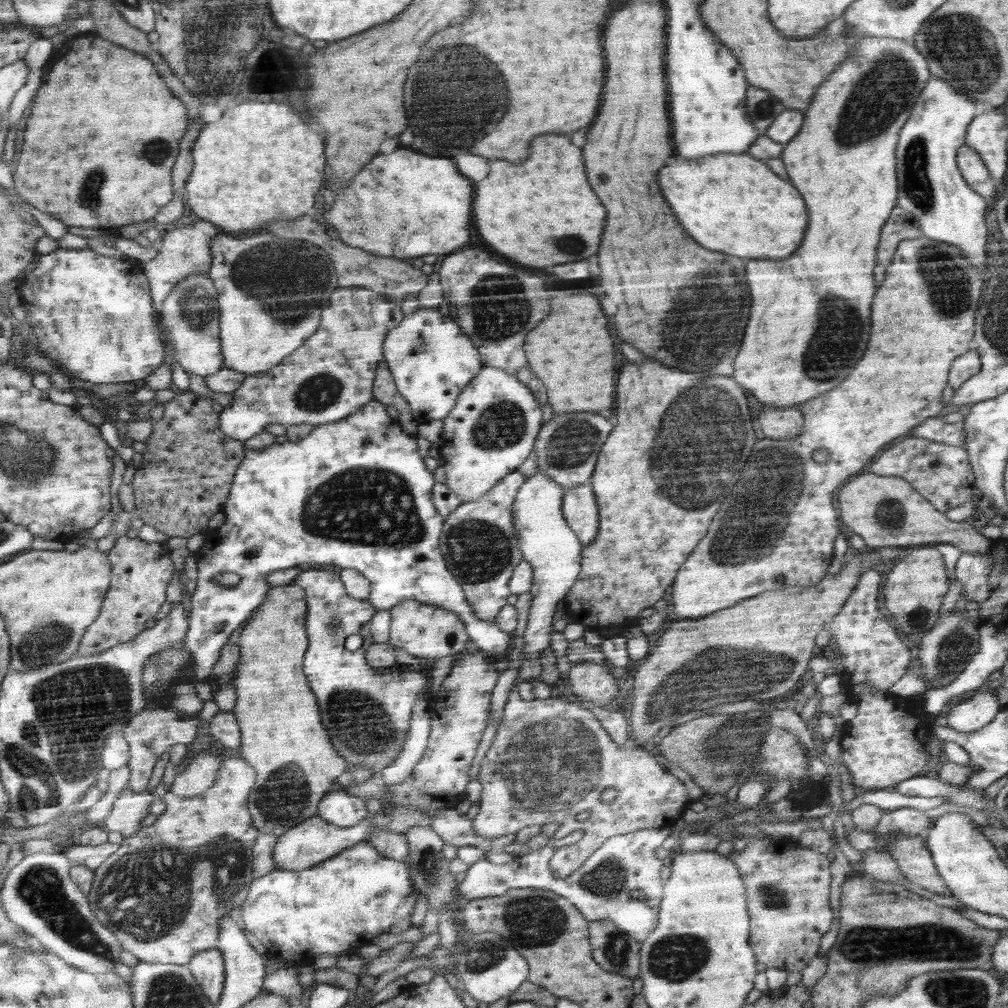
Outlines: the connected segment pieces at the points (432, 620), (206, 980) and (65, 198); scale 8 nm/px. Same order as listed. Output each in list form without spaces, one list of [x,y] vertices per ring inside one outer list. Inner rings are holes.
[[[408,598],[399,602],[398,605],[392,606],[390,612],[389,644],[428,664],[447,656],[458,657],[458,652],[468,642],[469,635],[464,630],[464,622],[460,620],[458,614],[451,610],[444,610],[439,606],[434,607],[426,602]]]
[[[218,948],[205,950],[197,954],[189,965],[204,992],[214,1004],[220,1004],[227,985],[227,959],[224,953]]]
[[[97,33],[88,34],[70,42],[68,52],[51,69],[52,78],[50,82],[43,85],[40,96],[36,100],[36,108],[32,112],[32,120],[28,122],[28,132],[26,132],[26,146],[24,154],[16,172],[15,182],[20,194],[34,204],[39,211],[50,213],[56,219],[64,221],[69,226],[80,226],[84,228],[106,228],[106,226],[126,226],[126,224],[136,224],[136,222],[146,222],[156,219],[160,211],[170,205],[176,196],[174,178],[172,170],[178,162],[180,156],[180,144],[182,138],[187,136],[191,120],[191,113],[182,98],[176,98],[172,90],[168,88],[168,83],[160,76],[159,67],[151,58],[146,58],[142,54],[128,47],[120,46]],[[52,182],[52,190],[48,190],[48,184]]]

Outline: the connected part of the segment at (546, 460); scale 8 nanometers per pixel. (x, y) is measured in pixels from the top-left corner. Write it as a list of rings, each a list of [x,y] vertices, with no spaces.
[[[554,414],[536,437],[534,454],[537,470],[547,474],[565,490],[583,485],[594,476],[600,448],[608,438],[612,424],[600,414]]]

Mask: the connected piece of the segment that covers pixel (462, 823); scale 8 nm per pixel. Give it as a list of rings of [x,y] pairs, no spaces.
[[[454,809],[437,810],[431,814],[431,829],[440,836],[444,844],[454,846],[474,846],[482,850],[502,850],[516,838],[515,834],[505,834],[496,838],[486,838],[474,832],[472,821]]]

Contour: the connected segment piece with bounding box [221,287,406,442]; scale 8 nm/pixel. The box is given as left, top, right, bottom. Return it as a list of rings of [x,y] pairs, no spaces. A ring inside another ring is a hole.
[[[370,288],[336,289],[316,332],[275,368],[247,375],[234,391],[232,405],[221,413],[223,431],[245,442],[268,424],[326,425],[351,417],[375,398],[375,370],[383,360],[383,342],[405,316],[402,306]]]

